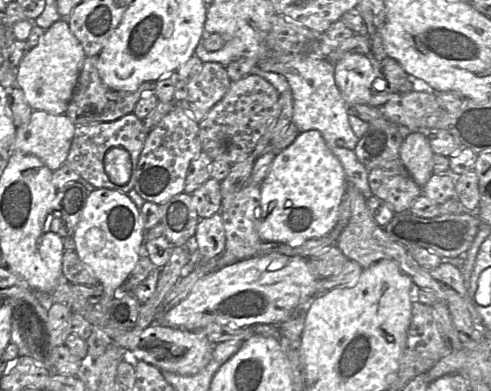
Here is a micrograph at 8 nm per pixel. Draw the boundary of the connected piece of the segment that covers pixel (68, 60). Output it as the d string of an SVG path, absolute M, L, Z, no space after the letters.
M60 19L45 31L44 35L39 39L38 44L35 47L31 48L29 52L20 61L19 65L16 67L16 85L22 89L26 101L28 102L28 104L33 110L41 110L54 115L65 114L68 108L69 102L74 93L76 84L78 82L78 78L79 78L81 69L83 67L85 58L86 58L86 55L85 55L84 49L81 43L79 42L79 40L71 32L68 24L68 19Z

